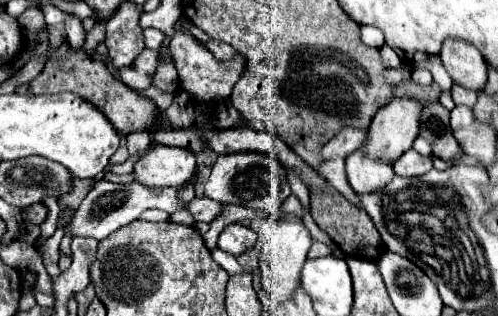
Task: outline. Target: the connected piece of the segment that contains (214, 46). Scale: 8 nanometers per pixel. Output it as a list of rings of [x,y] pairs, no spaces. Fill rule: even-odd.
[[[211,39],[207,43],[202,44],[213,53],[216,59],[219,61],[227,61],[227,59],[231,59],[233,55],[237,55],[237,51],[231,47],[231,45],[227,45],[227,43],[221,43],[221,41],[215,41],[215,39]]]

